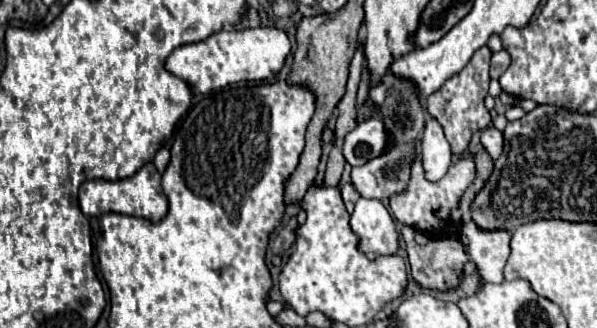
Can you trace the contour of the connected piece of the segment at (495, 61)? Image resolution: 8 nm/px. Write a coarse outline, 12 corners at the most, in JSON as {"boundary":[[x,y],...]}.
{"boundary":[[507,51],[493,53],[491,79],[499,79],[507,67]]}

